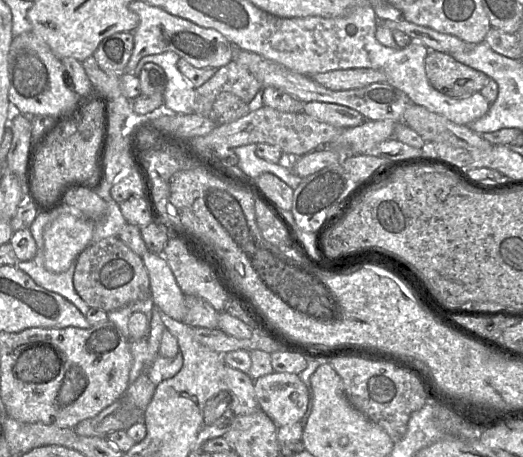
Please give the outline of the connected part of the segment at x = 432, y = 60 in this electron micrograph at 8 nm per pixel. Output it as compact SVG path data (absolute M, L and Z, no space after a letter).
M429 50L425 58L425 73L437 91L451 98L466 98L480 92L489 77L455 60L451 54Z

